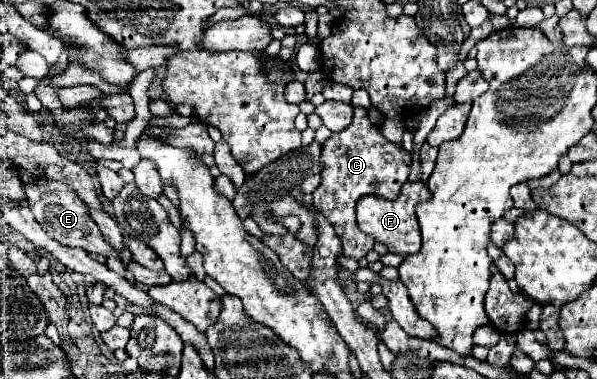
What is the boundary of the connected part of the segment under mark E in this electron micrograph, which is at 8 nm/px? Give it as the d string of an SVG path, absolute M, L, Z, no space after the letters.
M34 175L34 177L52 189L49 193L46 193L46 191L38 191L38 189L26 189L26 197L28 197L28 203L30 203L32 215L42 225L42 229L52 239L56 239L58 243L62 243L66 247L80 247L80 249L84 249L88 253L96 253L96 255L110 257L110 243L102 237L98 225L90 217L90 209L76 195L76 191L61 182L49 183L40 176Z

